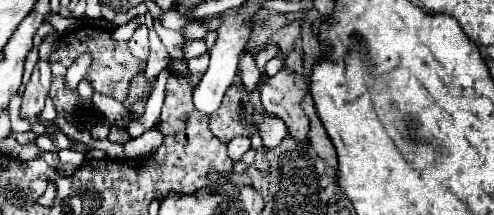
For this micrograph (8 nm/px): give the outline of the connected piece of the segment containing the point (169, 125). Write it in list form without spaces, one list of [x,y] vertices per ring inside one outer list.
[[[169,77],[161,119],[155,125],[163,135],[175,135],[177,131],[185,129],[185,117],[189,115],[189,111],[193,111],[191,95],[193,93],[187,77]]]

